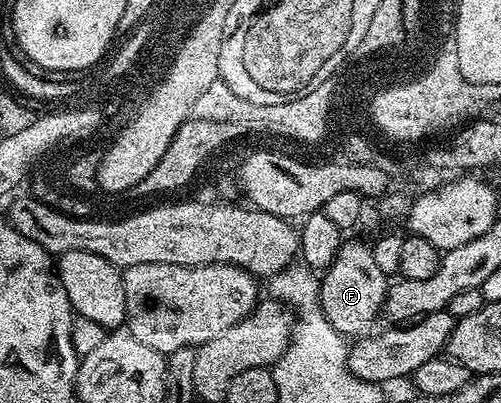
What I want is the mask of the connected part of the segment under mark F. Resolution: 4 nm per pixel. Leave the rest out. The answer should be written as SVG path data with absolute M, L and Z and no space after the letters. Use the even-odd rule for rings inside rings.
M343 240L338 257L324 270L320 277L318 286L318 302L332 327L347 339L357 339L368 337L375 332L374 320L380 317L386 304L386 294L388 292L388 275L380 271L376 264L376 259L372 259L372 248L369 244L365 245L362 241Z

